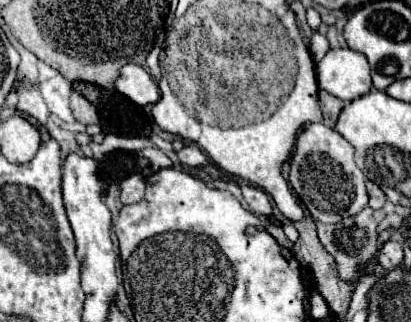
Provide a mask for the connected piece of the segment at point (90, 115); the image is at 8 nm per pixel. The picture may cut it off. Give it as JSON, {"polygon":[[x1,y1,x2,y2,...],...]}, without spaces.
{"polygon":[[72,91,70,109,72,109,72,113,74,113,74,117,76,117,78,123,82,123,82,125,98,123,98,113,96,113,94,105,88,99,84,99,80,93,76,93,76,91]]}

